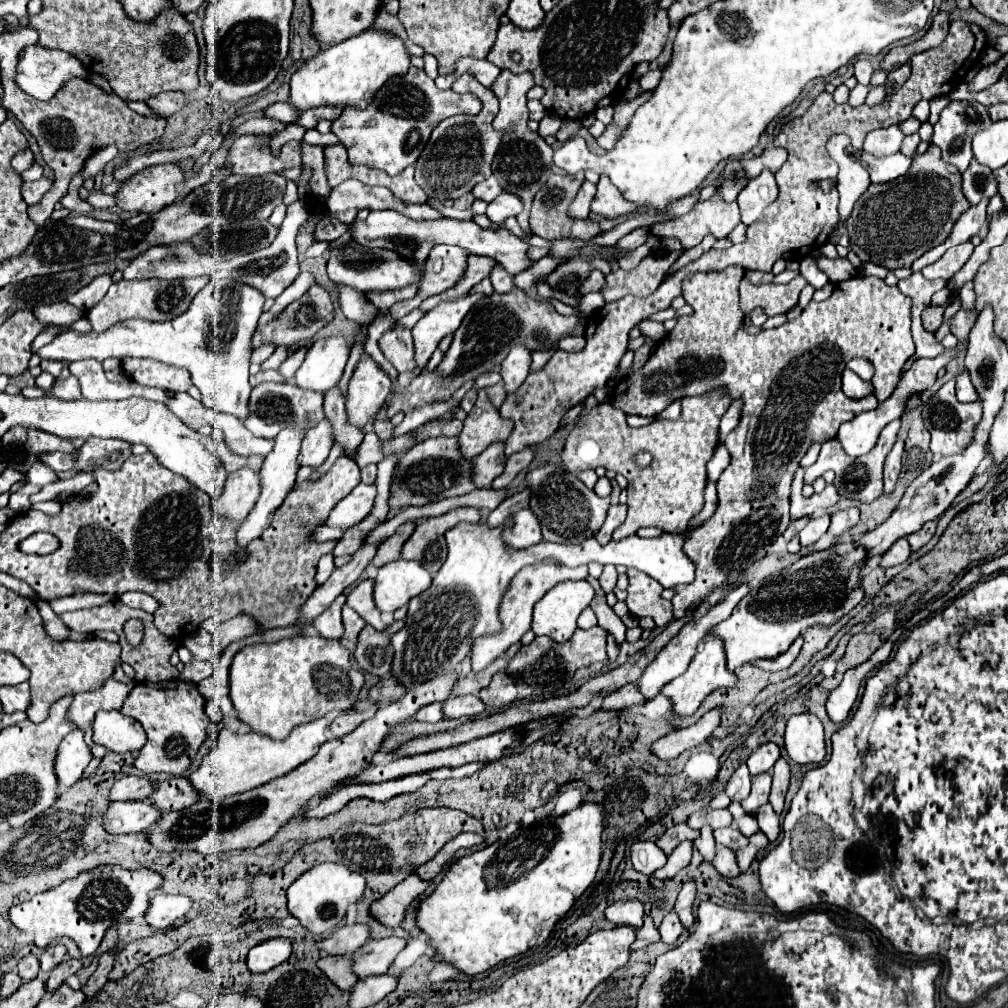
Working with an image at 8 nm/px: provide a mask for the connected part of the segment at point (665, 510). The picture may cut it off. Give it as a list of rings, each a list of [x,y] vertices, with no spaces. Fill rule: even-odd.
[[[724,390],[710,392],[708,396],[694,396],[682,400],[682,416],[678,420],[654,420],[642,428],[630,428],[624,412],[610,402],[598,404],[590,414],[580,416],[574,430],[566,440],[562,454],[564,468],[580,472],[586,468],[604,466],[620,472],[628,480],[628,518],[612,534],[612,540],[622,540],[636,534],[642,526],[664,528],[664,532],[684,532],[692,516],[704,508],[706,488],[706,462],[718,444],[718,424],[728,410],[730,400]],[[640,450],[650,450],[654,462],[640,470],[634,455]]]

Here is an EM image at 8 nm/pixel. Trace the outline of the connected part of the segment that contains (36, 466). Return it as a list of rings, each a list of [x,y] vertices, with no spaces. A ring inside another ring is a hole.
[[[35,462],[31,467],[31,483],[44,486],[57,480],[56,473],[46,464]]]

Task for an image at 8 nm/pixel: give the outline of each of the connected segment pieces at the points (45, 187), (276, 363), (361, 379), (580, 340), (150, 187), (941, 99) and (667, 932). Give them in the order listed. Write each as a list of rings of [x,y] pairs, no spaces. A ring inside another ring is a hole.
[[[42,177],[40,180],[32,182],[23,182],[21,194],[28,206],[38,203],[43,195],[51,188],[52,181]]]
[[[278,347],[275,352],[261,364],[262,370],[278,369],[279,366],[287,359],[288,347]]]
[[[364,354],[348,382],[346,404],[348,416],[352,416],[352,424],[356,424],[358,428],[370,428],[374,416],[380,412],[390,392],[390,376],[372,356]]]
[[[568,336],[568,338],[560,340],[558,346],[560,346],[562,350],[566,350],[566,352],[578,352],[580,348],[584,348],[584,344],[586,344],[584,336]]]
[[[160,164],[160,166],[150,166],[138,172],[136,176],[128,178],[124,182],[124,188],[116,192],[118,196],[118,206],[122,210],[130,212],[158,212],[160,208],[172,204],[178,198],[178,186],[182,182],[182,172],[176,164]]]
[[[938,96],[938,98],[932,98],[930,100],[930,122],[934,124],[936,120],[938,120],[938,116],[940,116],[940,112],[944,110],[944,102],[950,102],[950,98],[948,96]]]
[[[676,912],[666,914],[664,920],[662,920],[662,924],[660,924],[660,936],[662,936],[662,942],[674,944],[674,942],[678,940],[678,936],[682,934],[682,930],[684,930],[684,926],[682,926],[678,914],[676,914]]]

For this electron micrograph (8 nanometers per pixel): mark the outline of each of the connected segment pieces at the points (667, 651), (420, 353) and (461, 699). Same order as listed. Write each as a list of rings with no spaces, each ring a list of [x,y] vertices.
[[[740,584],[740,586],[732,588],[732,590],[728,592],[728,596],[726,596],[722,602],[718,602],[716,606],[712,606],[702,618],[690,620],[690,622],[662,648],[662,652],[652,660],[652,664],[648,664],[648,668],[644,670],[644,674],[638,678],[636,684],[640,686],[640,692],[650,700],[650,698],[654,698],[654,696],[662,690],[664,684],[668,684],[670,680],[674,680],[676,676],[680,676],[680,674],[688,668],[688,664],[692,662],[692,658],[694,658],[694,654],[696,654],[696,650],[698,650],[698,646],[704,642],[704,638],[710,634],[710,630],[712,630],[716,624],[720,624],[722,620],[726,620],[726,618],[732,614],[732,610],[736,608],[736,604],[738,604],[746,594],[748,594],[748,584]]]
[[[474,294],[474,296],[464,296],[456,302],[444,302],[438,304],[436,308],[432,308],[414,328],[412,328],[412,336],[414,336],[414,360],[416,360],[416,368],[410,372],[402,372],[398,374],[396,380],[396,392],[402,392],[410,386],[410,382],[426,368],[432,352],[436,350],[438,342],[446,336],[458,330],[460,322],[464,320],[464,316],[468,314],[468,310],[482,298],[482,294]]]
[[[454,696],[444,702],[444,714],[448,718],[460,718],[460,716],[478,716],[486,710],[486,704],[478,696]]]

